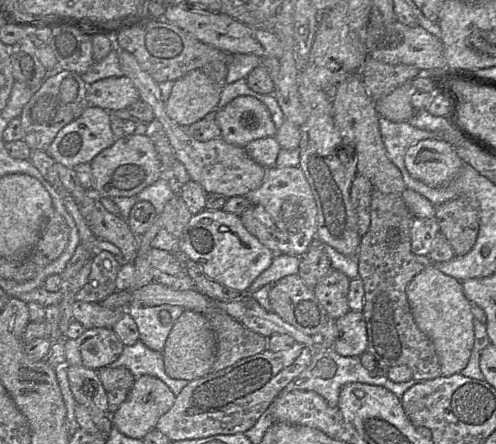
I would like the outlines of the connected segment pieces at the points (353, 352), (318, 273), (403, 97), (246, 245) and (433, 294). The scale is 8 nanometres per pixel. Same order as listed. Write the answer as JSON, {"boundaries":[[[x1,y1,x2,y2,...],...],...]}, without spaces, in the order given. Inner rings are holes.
{"boundaries":[[[349,310,344,316,335,320,337,337,333,350,343,357,359,358,367,352,368,338,366,322,359,311]],[[315,239,300,258,298,275,311,289,333,270,324,245,325,243]],[[411,81,400,85,388,95,375,100,377,113,392,122,408,122,416,111,411,104,414,92]],[[204,209,193,215,183,230,179,241,180,251,187,259,198,263,208,277,240,293,248,292,250,285,272,264,275,256,270,249,245,228,240,216,225,212,223,209]],[[430,264,410,281,406,295,416,325,435,346,441,375,460,373,468,364,474,343,474,317,461,282]]]}

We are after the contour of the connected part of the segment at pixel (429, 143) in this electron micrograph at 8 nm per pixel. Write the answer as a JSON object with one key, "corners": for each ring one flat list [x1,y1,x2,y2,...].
{"corners":[[430,138,409,147,404,163,414,179,430,187,439,187,456,177,463,161,451,143]]}

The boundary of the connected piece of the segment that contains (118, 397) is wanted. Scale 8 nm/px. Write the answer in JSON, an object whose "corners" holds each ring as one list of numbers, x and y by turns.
{"corners":[[104,367,97,371,107,393,108,413,112,415,126,400,136,379,131,371,125,367]]}

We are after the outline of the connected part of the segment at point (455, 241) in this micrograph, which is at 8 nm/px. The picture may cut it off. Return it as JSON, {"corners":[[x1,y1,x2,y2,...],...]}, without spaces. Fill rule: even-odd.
{"corners":[[456,197,435,207,439,233,447,239,455,256,467,254,474,246,479,230,477,201]]}

